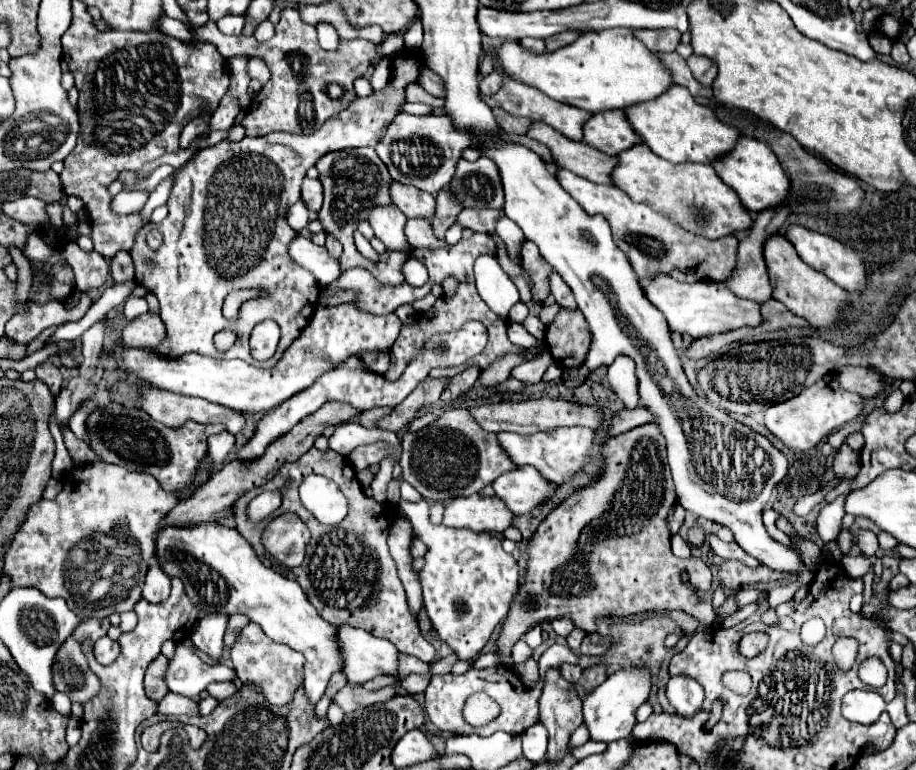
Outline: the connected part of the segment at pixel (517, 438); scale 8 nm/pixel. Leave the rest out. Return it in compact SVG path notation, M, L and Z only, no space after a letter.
M574 426L574 428L558 428L552 434L538 432L538 434L530 434L530 436L502 432L502 434L498 434L498 440L504 446L504 450L508 452L512 462L516 462L518 466L530 464L536 470L540 470L550 482L562 486L584 470L592 444L594 444L594 430Z

